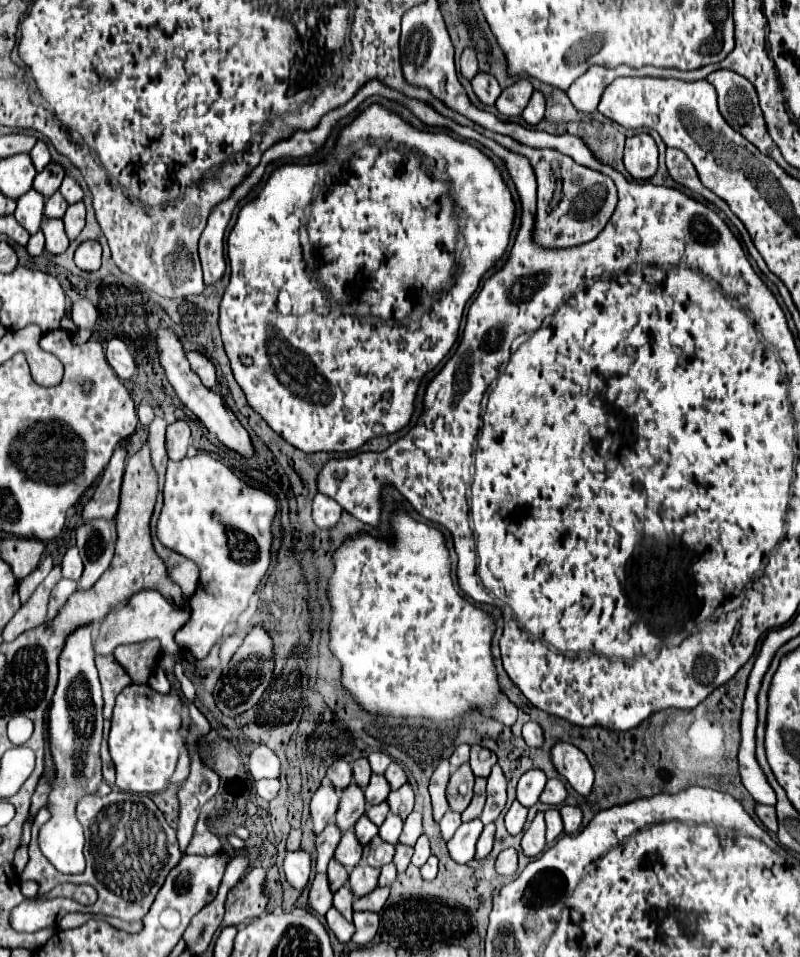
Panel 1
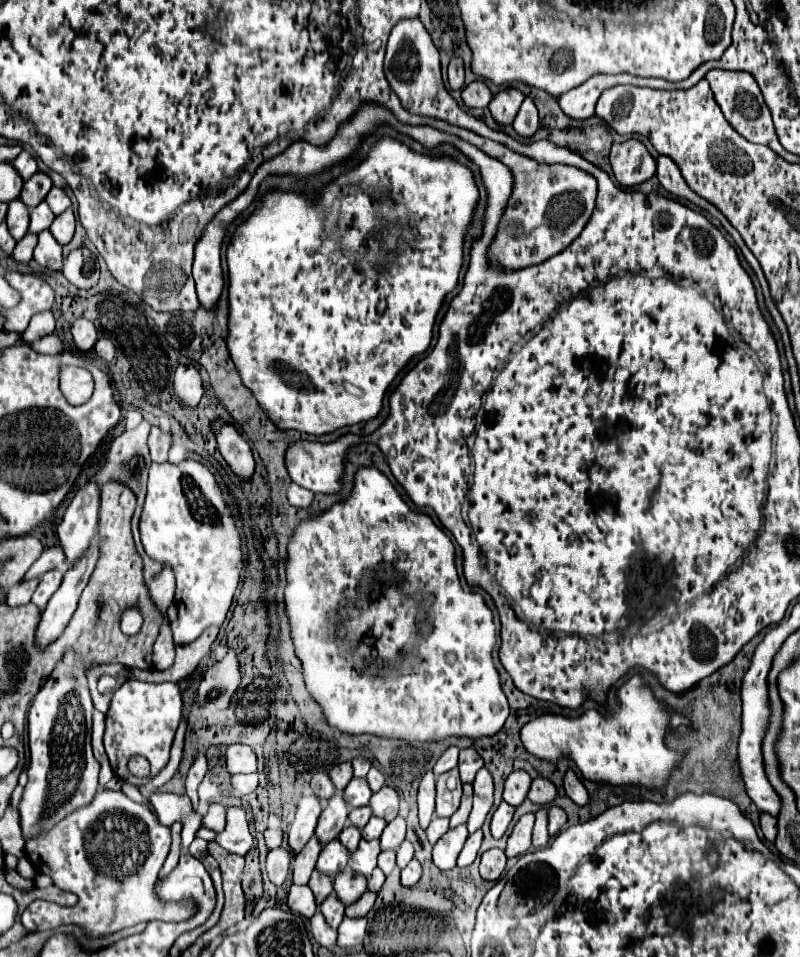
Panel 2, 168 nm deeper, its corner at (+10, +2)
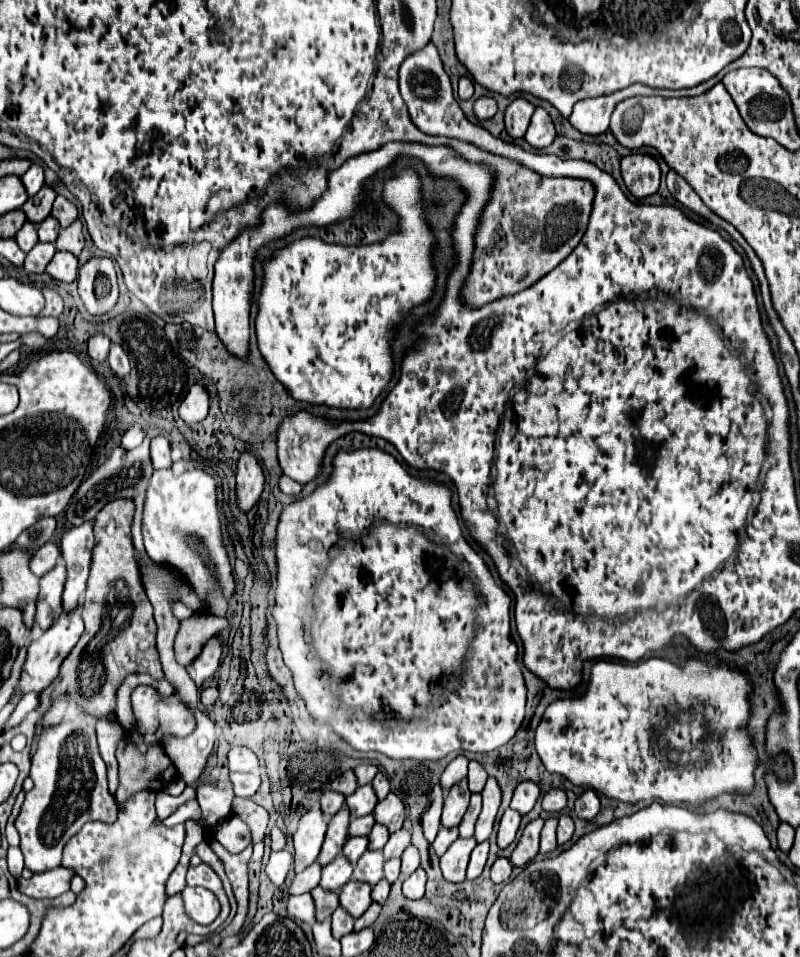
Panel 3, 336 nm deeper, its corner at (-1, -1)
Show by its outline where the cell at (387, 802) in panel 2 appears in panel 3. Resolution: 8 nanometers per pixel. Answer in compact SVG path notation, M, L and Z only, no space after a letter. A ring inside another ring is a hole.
M391 792L387 798L377 802L373 816L375 816L375 822L387 826L389 832L397 832L397 830L401 830L403 820L405 820L405 804L401 802L401 798L397 794Z

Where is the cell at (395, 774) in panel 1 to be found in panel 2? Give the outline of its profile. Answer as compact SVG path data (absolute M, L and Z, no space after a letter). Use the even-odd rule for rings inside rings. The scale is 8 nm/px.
M372 767L372 769L368 771L368 775L366 775L366 781L368 781L370 789L376 793L376 791L380 791L382 785L384 785L384 775L382 775L376 767Z

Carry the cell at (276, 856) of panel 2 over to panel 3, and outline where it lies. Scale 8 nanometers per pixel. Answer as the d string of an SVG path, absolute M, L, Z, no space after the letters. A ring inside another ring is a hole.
M281 850L281 852L273 852L271 854L265 872L267 872L267 876L271 878L273 884L283 886L285 884L285 878L287 878L287 872L291 870L291 866L293 866L291 852L289 850Z

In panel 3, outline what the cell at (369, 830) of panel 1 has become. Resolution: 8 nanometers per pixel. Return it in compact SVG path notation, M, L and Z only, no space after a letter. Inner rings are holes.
M367 836L347 838L347 842L343 846L343 856L347 856L351 864L355 864L361 858L361 854L367 850L367 844L369 844L369 838Z

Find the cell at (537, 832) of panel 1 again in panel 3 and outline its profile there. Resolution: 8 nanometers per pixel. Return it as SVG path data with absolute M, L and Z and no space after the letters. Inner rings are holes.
M537 818L525 826L525 830L523 830L513 854L511 854L513 866L525 866L537 856L541 828L543 828L543 818Z

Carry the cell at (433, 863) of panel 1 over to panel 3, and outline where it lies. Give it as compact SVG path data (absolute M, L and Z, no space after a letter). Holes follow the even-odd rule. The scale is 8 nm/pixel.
M417 868L405 882L403 882L403 894L411 900L417 900L423 896L425 892L425 882L427 882L427 876L425 876L425 870L423 868Z

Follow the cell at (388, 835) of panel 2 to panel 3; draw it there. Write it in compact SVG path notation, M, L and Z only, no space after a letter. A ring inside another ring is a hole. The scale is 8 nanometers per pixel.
M401 828L401 830L393 832L393 834L391 834L391 838L389 838L389 842L387 842L387 844L385 844L385 848L383 848L385 860L401 856L401 854L403 854L403 850L405 850L409 844L411 844L411 832L409 832L409 830Z

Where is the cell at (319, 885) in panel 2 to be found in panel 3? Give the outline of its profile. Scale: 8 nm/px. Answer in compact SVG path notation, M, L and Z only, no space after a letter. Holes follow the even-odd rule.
M317 886L311 890L311 896L313 896L315 906L317 906L317 920L319 922L329 920L331 914L335 912L335 908L339 906L339 894L331 892L331 890L323 890L321 886Z

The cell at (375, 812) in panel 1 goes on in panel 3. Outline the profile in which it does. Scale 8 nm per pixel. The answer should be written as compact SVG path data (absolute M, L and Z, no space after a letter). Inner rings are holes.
M367 814L367 816L361 816L361 818L355 818L355 820L351 822L351 826L349 826L349 834L351 834L351 836L367 836L367 834L371 832L373 824L375 824L373 814Z

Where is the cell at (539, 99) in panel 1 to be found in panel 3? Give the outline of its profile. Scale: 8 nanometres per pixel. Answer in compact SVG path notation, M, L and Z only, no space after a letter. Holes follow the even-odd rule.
M535 108L525 140L533 148L547 148L555 140L555 126L551 122L551 116L543 108Z

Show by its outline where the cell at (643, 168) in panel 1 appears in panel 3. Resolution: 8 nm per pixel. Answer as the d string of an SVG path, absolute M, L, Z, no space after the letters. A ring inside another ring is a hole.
M629 154L621 160L621 174L625 186L635 198L645 198L657 192L661 170L653 156L649 154Z

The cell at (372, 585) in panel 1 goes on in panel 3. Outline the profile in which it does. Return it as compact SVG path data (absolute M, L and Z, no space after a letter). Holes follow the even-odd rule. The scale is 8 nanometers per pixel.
M363 448L363 450L355 450L355 452L339 452L333 466L335 466L333 476L327 480L325 486L317 488L311 496L295 502L283 510L283 514L279 518L279 526L277 526L277 546L275 546L279 572L277 572L277 592L275 592L273 618L275 618L277 630L279 630L279 646L281 646L285 664L293 672L295 688L297 688L299 696L307 702L307 708L315 716L315 722L329 724L335 730L335 734L339 734L343 740L347 740L355 750L363 750L363 752L377 750L377 752L381 752L389 758L395 758L395 760L407 760L407 758L411 758L411 760L441 760L453 750L491 752L491 750L507 744L515 736L517 728L523 722L525 694L527 694L523 674L521 674L521 668L517 662L517 644L513 644L511 632L509 632L511 598L507 596L507 592L501 586L495 584L483 558L463 538L459 520L451 508L451 492L437 482L409 476L409 472L391 454L385 454L381 450ZM343 530L351 532L355 542L349 542L345 548L339 548L337 554L333 558L329 558L329 550L339 542ZM457 674L459 674L459 682L457 682L457 686L453 686L455 690L447 696L447 686L457 680Z

